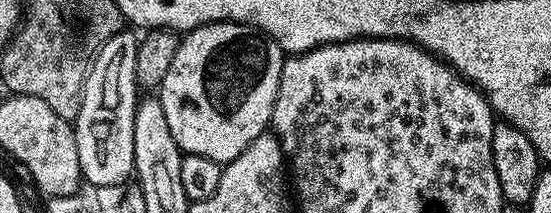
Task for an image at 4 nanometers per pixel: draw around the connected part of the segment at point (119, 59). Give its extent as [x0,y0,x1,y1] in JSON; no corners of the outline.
[72,28,140,188]

